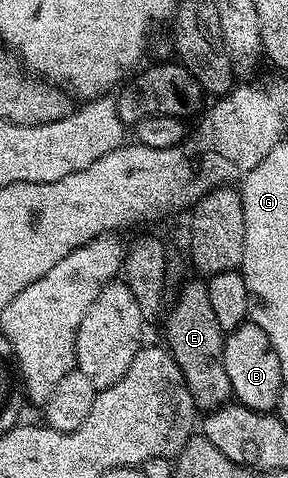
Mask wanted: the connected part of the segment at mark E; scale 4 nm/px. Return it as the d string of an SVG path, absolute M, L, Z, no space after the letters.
M193 277L190 283L182 285L181 292L177 295L177 304L171 309L168 308L164 323L164 342L183 373L194 408L198 412L208 413L225 406L233 394L227 369L223 365L226 332L221 330L219 321L215 321L215 312L211 310L211 297L207 297L207 286L200 278Z

